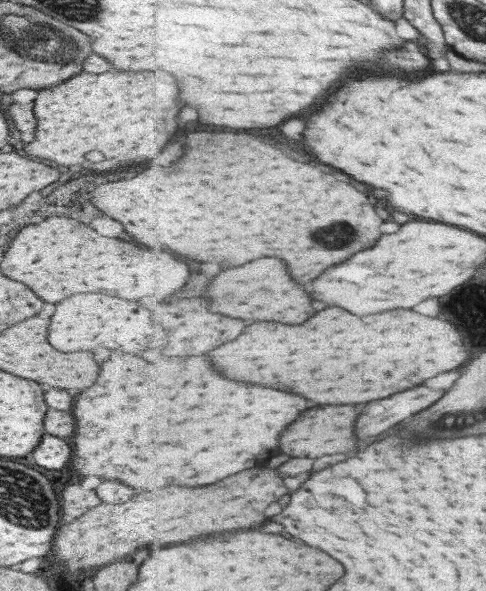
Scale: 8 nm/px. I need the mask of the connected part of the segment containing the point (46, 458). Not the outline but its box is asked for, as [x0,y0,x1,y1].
[31,435,71,469]

